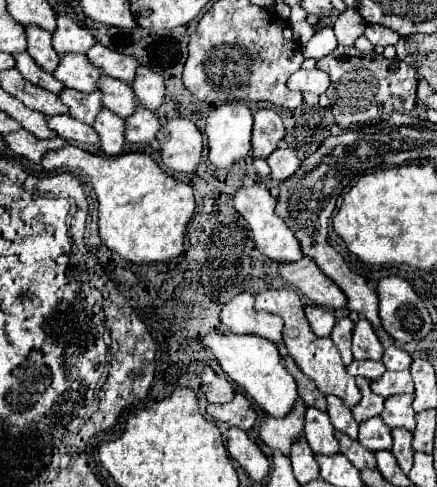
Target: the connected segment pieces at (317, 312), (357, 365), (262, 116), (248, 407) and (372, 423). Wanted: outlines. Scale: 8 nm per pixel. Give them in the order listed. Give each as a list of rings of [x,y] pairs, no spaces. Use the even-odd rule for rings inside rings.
[[[307,305],[305,315],[307,315],[307,321],[317,337],[329,337],[331,329],[335,325],[335,317],[331,311],[317,307],[317,305]]]
[[[353,361],[347,371],[353,377],[365,377],[369,381],[375,381],[385,373],[385,367],[381,361]]]
[[[259,109],[255,111],[253,125],[253,155],[257,159],[267,159],[285,137],[285,127],[275,109]]]
[[[237,393],[235,399],[231,403],[227,403],[227,405],[209,405],[207,413],[213,419],[225,421],[227,425],[239,427],[243,431],[251,431],[255,421],[257,421],[257,413],[255,413],[251,401],[241,393]]]
[[[371,417],[365,423],[361,423],[357,439],[363,447],[367,447],[373,453],[377,453],[381,449],[391,449],[391,445],[393,445],[391,429],[383,423],[381,417]]]

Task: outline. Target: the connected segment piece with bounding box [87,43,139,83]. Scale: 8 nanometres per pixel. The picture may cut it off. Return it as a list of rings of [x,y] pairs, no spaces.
[[[95,43],[91,47],[91,51],[87,51],[87,57],[91,59],[91,63],[101,67],[105,75],[115,77],[115,79],[123,79],[125,83],[133,83],[135,71],[139,67],[139,61],[135,57],[115,53],[113,49],[109,49],[101,43]]]

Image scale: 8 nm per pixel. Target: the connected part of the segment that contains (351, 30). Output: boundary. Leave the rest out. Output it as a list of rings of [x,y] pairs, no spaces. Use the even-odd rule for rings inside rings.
[[[347,7],[347,9],[337,17],[333,29],[335,29],[335,37],[337,37],[337,41],[339,41],[341,45],[353,45],[353,41],[355,41],[359,35],[363,35],[365,23],[363,23],[361,15],[359,15],[355,9],[349,9],[349,7]]]

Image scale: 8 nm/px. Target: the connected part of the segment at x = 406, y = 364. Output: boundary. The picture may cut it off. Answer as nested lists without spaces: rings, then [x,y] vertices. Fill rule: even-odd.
[[[391,345],[385,349],[385,355],[383,355],[383,363],[387,369],[391,371],[405,371],[411,367],[411,357],[409,353],[405,353],[403,349]]]

